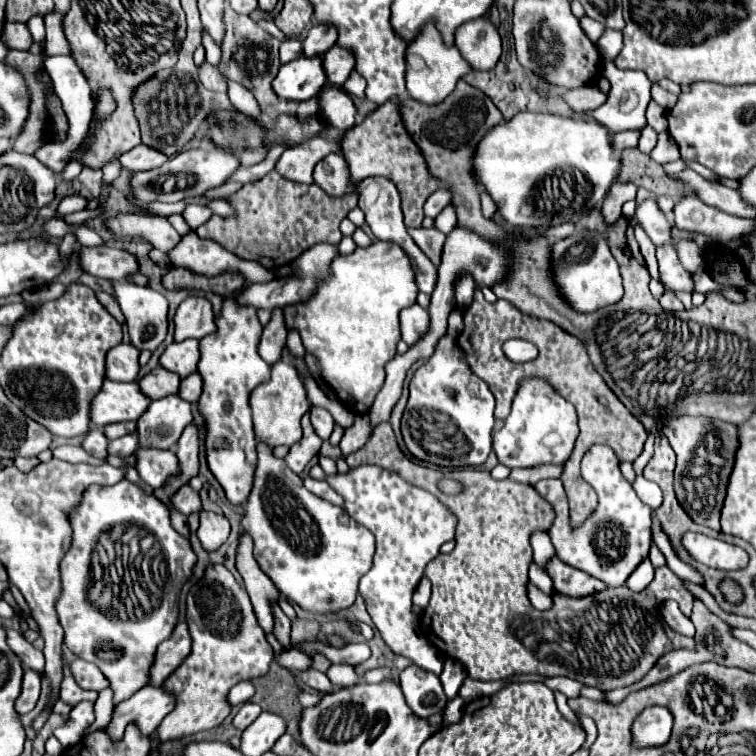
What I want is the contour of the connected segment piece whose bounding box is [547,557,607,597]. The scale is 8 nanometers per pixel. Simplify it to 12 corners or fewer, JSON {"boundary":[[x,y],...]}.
{"boundary":[[547,565],[555,591],[587,597],[603,591],[603,581],[563,565]]}

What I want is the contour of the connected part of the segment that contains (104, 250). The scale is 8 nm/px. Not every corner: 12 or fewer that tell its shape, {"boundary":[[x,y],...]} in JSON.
{"boundary":[[81,247],[81,271],[125,279],[137,271],[133,255],[113,247]]}

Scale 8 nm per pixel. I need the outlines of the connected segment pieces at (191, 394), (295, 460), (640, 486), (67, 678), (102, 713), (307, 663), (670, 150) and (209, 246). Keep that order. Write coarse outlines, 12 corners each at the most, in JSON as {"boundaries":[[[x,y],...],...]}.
{"boundaries":[[[191,373],[179,385],[179,397],[195,403],[201,395],[201,377]],[[303,415],[303,437],[285,455],[293,473],[301,473],[321,449],[321,439]],[[637,475],[632,486],[647,507],[661,505],[661,489]],[[64,654],[61,701],[77,705],[95,701],[97,691],[85,691],[71,677]],[[99,691],[95,701],[95,723],[84,736],[102,730],[113,713],[113,691]],[[297,649],[275,653],[279,667],[305,671],[311,659]],[[668,132],[659,134],[651,157],[662,165],[680,159]],[[193,231],[167,253],[173,265],[201,275],[241,271],[247,281],[273,279],[269,269],[237,259]]]}

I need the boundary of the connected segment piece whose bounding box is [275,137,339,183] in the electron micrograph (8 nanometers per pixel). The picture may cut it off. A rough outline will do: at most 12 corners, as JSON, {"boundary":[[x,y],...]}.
{"boundary":[[323,137],[285,149],[275,171],[313,183],[313,167],[339,143]]}

